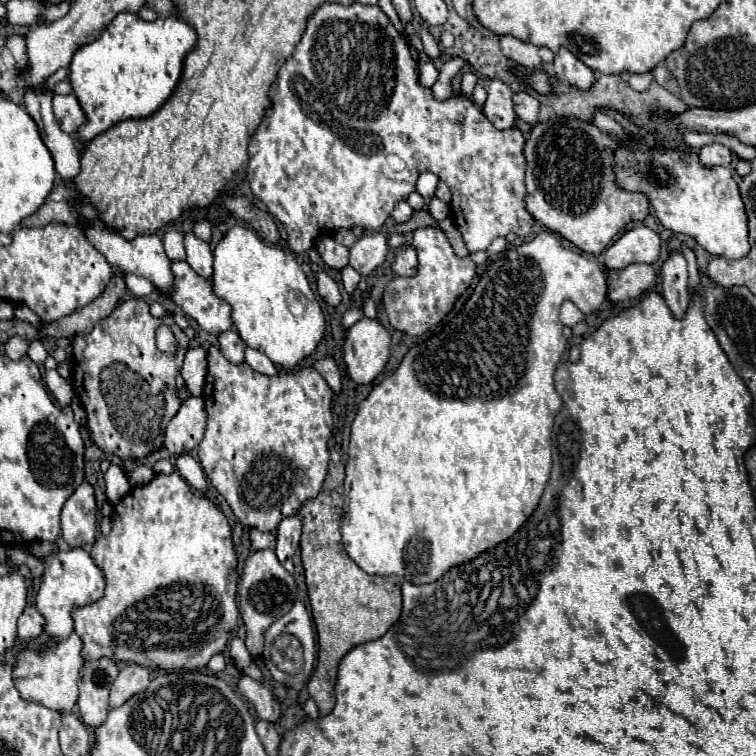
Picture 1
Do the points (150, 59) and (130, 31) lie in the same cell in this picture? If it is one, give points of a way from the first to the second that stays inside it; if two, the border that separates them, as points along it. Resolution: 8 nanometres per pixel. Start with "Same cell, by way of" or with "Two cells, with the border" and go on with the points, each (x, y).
Same cell, by way of (141, 45)

